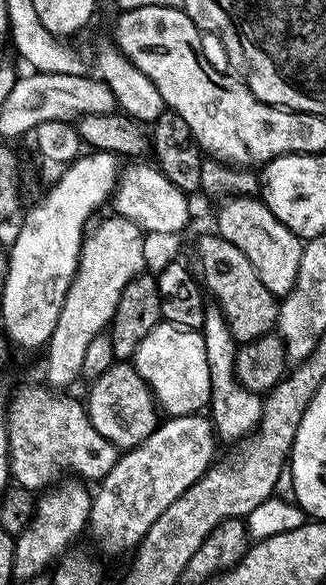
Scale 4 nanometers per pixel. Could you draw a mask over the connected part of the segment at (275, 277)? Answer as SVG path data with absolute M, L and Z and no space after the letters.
M261 197L227 198L219 206L222 207L218 210L218 237L228 240L228 244L236 244L236 248L248 256L252 268L256 268L260 280L264 280L264 288L268 288L268 292L276 296L289 294L300 268L303 239L296 237L286 225L276 220Z

